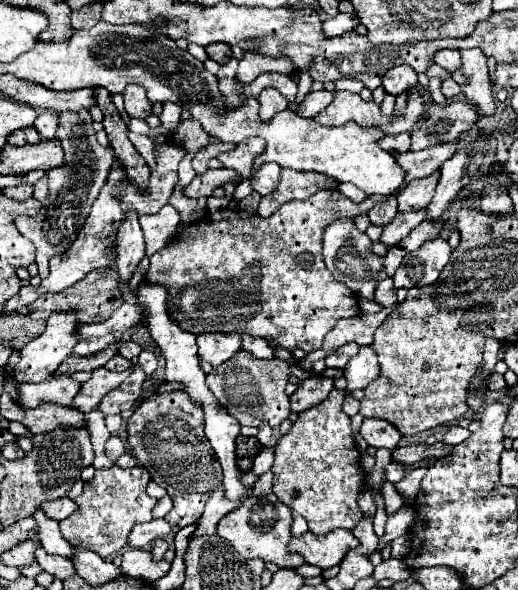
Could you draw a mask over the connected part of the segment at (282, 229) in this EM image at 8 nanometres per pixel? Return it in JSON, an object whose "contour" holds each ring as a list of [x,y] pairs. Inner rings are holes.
{"contour":[[[458,140],[438,144],[432,148],[426,148],[422,152],[404,152],[396,156],[398,166],[406,172],[404,184],[388,194],[388,196],[368,196],[364,202],[356,204],[350,198],[346,198],[338,190],[322,190],[306,200],[292,200],[288,204],[282,204],[272,216],[260,218],[256,212],[240,210],[240,208],[226,208],[214,214],[206,214],[198,222],[192,222],[188,230],[180,236],[176,236],[162,252],[156,252],[150,258],[150,268],[146,278],[150,282],[164,284],[170,292],[168,308],[170,316],[178,320],[178,326],[186,328],[188,332],[202,334],[202,332],[246,332],[250,336],[260,338],[272,338],[276,344],[292,350],[294,346],[302,348],[304,352],[318,350],[322,346],[322,340],[328,330],[334,328],[334,324],[340,318],[354,318],[360,314],[358,296],[354,292],[346,290],[342,282],[336,282],[334,276],[330,276],[324,260],[322,260],[322,234],[328,224],[334,220],[354,220],[360,214],[368,214],[370,208],[376,204],[384,204],[390,198],[396,198],[400,190],[416,178],[426,178],[434,170],[442,166],[444,160],[448,160],[454,150],[460,146]]]}

